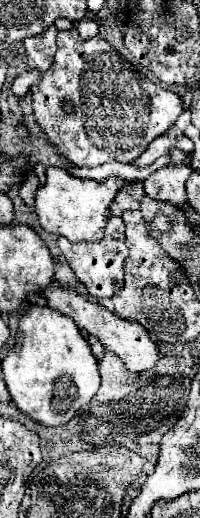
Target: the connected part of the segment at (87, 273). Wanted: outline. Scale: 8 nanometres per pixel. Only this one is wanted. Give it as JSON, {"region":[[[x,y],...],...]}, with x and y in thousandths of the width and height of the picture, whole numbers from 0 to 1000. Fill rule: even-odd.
{"region":[[[560,417],[550,425],[540,425],[540,436],[530,436],[530,452],[520,452],[520,459],[500,463],[500,467],[460,467],[490,471],[405,471],[340,467],[330,459],[290,459],[290,475],[300,475],[300,486],[320,490],[320,498],[330,498],[330,506],[350,510],[350,517],[370,521],[370,529],[380,529],[380,537],[390,537],[390,544],[400,548],[420,548],[430,556],[440,556],[440,568],[450,571],[470,571],[470,575],[550,575],[590,556],[610,556],[610,548],[620,548],[620,502],[640,498],[640,479],[630,479],[630,471],[620,471],[620,429],[610,429],[610,421],[600,417]]]}

